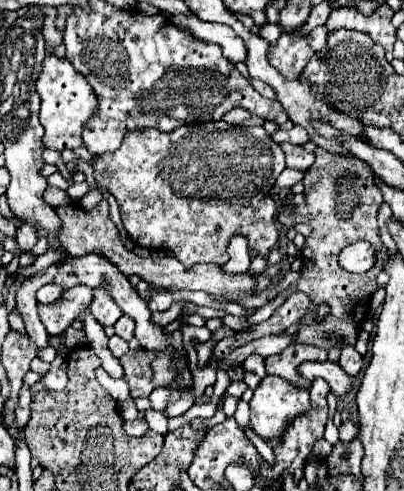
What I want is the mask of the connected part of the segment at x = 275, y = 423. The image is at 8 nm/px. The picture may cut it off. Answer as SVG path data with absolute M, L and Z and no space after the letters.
M267 375L265 379L261 379L261 383L255 389L253 399L251 399L249 405L251 405L251 429L259 437L263 437L267 441L281 439L293 419L297 419L297 417L301 417L301 415L311 411L309 391L293 389L293 385L289 381L285 381L281 377L275 377L275 375Z

